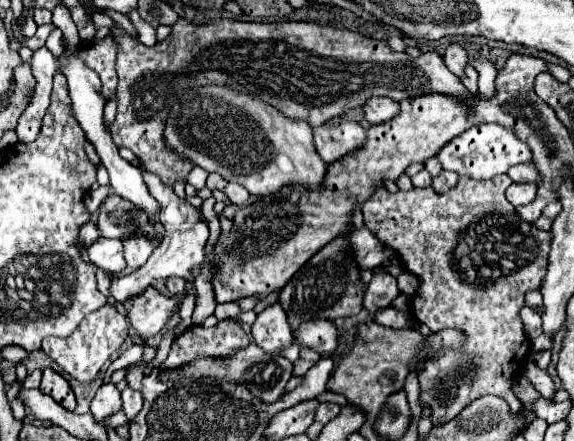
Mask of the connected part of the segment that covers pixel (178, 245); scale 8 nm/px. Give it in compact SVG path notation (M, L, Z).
M138 163L138 169L142 169L144 179L148 181L148 189L160 205L160 221L164 225L164 241L160 241L160 245L154 249L152 257L148 259L148 263L142 269L132 271L128 275L120 275L118 279L114 279L110 285L110 295L116 299L116 303L124 303L124 301L136 297L138 293L142 293L146 287L154 285L158 279L166 279L170 275L176 275L176 277L188 279L188 283L192 284L188 294L193 295L195 299L197 293L194 287L192 267L202 265L202 261L204 261L204 247L206 247L206 241L210 235L208 223L202 219L200 209L192 207L186 199L180 199L178 195L174 195L172 187L160 183L160 177L156 177L144 169L144 163Z

